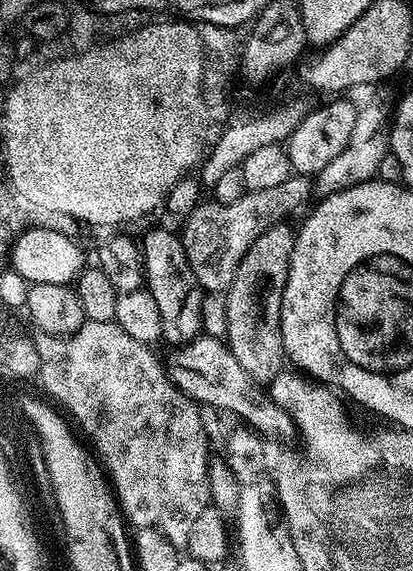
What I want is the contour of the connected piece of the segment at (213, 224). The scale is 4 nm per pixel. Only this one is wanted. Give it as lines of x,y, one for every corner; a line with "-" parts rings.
292,173
273,188
245,190
244,195
233,203
199,202
191,212
183,216
184,231
181,230
179,236
201,288
208,293
227,292
250,245
254,245
257,237
275,223
292,217
288,215
294,214
311,195
314,195
313,180
307,175

